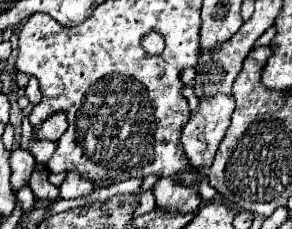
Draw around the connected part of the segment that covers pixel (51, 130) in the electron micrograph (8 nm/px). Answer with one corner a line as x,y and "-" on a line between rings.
58,111
54,115
50,115
36,131
36,139
50,139
50,141
58,141
60,135
64,135
68,123
66,123
66,113

